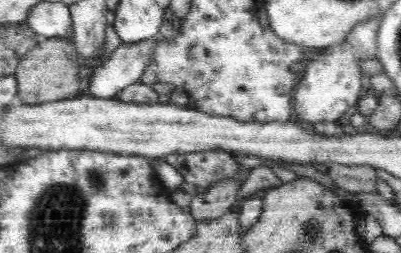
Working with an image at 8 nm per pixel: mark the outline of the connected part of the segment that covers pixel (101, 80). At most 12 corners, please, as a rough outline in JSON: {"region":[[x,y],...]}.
{"region":[[157,37],[122,44],[89,80],[92,95],[114,99],[153,64]]}

